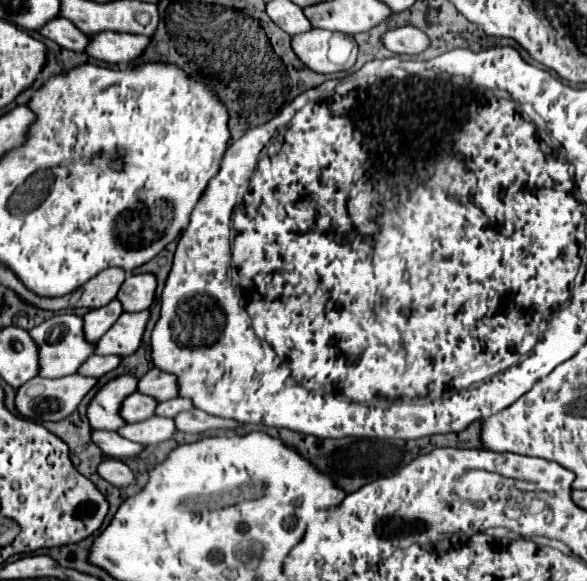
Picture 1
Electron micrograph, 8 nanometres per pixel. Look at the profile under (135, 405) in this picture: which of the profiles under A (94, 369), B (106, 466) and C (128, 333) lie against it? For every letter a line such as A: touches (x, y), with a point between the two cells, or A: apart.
A: apart
B: apart
C: apart

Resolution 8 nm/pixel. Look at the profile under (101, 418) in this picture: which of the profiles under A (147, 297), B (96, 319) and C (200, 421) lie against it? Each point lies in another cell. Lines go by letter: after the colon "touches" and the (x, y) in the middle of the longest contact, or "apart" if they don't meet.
A: apart
B: apart
C: apart

